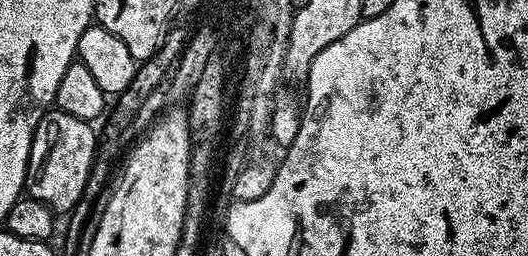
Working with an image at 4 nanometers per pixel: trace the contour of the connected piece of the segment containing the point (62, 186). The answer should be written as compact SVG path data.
M52 109L37 125L29 149L25 191L30 198L44 203L56 213L70 213L85 189L97 150L97 131L86 119L69 117L65 112Z

